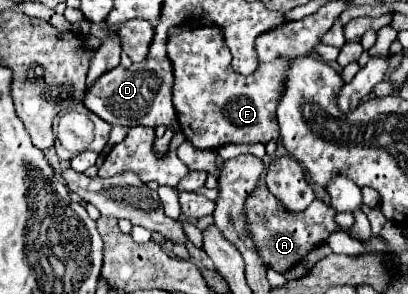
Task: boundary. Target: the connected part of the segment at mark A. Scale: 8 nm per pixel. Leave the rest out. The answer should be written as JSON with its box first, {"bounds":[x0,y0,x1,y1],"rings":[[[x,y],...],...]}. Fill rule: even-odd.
{"bounds":[246,185,348,273],"rings":[[[258,185],[246,199],[246,229],[250,231],[266,269],[274,269],[278,273],[294,269],[312,249],[326,245],[334,231],[348,231],[334,221],[334,215],[336,211],[322,199],[314,199],[304,211],[292,213],[268,191],[266,185]]]}

